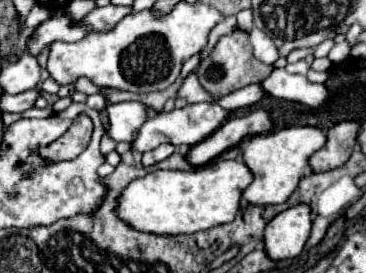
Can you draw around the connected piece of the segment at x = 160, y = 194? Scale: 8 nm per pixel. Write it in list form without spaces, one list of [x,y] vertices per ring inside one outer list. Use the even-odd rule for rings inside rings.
[[[218,161],[192,171],[150,171],[126,185],[116,199],[116,217],[136,231],[154,235],[204,231],[236,217],[242,191],[250,183],[252,173],[242,161]]]

